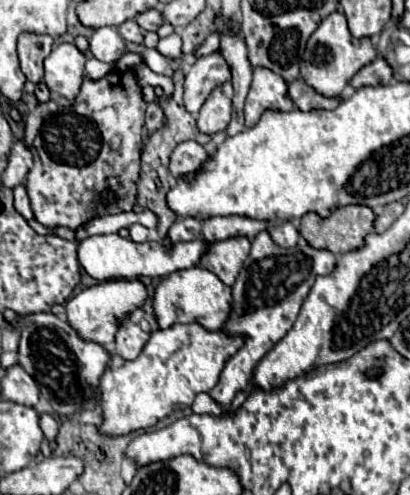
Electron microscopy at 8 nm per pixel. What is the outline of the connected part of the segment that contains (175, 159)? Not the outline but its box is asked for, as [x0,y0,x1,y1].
[169,140,209,178]

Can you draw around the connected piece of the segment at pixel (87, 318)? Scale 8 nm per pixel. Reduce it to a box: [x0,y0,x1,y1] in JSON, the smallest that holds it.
[67,280,147,344]

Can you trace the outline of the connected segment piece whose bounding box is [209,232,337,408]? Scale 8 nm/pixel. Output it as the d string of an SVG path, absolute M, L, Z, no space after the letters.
M259 232L253 238L251 252L243 262L237 282L233 284L233 306L229 320L223 326L227 334L241 334L247 340L243 348L227 360L217 386L209 392L217 404L227 408L239 390L247 390L251 386L251 376L257 362L293 326L297 312L315 282L315 274L329 274L335 268L335 262L337 260L329 250L315 250L311 246L281 248L271 240L269 232Z

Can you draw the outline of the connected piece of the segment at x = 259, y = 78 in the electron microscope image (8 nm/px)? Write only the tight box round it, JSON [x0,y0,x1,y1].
[245,68,295,128]

